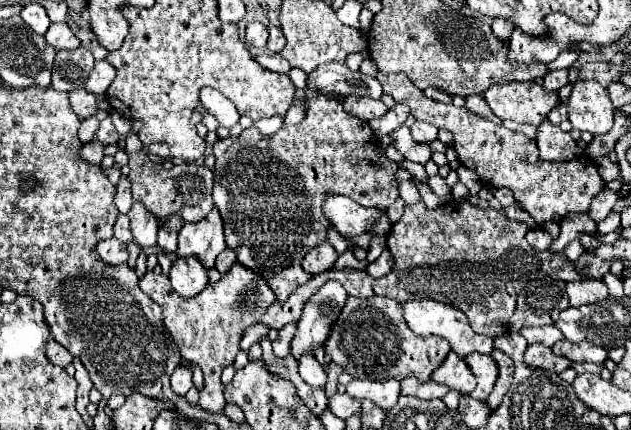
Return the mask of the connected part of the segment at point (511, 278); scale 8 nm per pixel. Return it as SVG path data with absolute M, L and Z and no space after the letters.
M418 201L414 205L406 205L402 217L392 225L390 235L388 235L388 249L394 255L394 267L388 275L374 279L374 277L368 277L366 271L358 271L358 269L350 269L350 267L316 275L306 285L298 287L288 297L288 301L272 303L272 309L268 309L262 323L270 325L274 329L282 329L282 325L286 325L290 321L298 321L308 297L326 279L336 279L342 283L346 293L354 295L354 297L382 295L382 297L390 297L390 299L396 299L402 303L412 301L412 299L432 299L432 301L440 301L446 305L454 305L456 309L460 309L468 315L470 327L476 333L498 337L508 331L508 319L512 317L514 309L516 309L516 295L520 293L520 289L524 289L524 285L528 281L542 279L542 277L562 279L562 281L592 281L592 277L584 271L578 271L576 265L564 253L534 251L526 241L526 233L528 233L528 225L518 223L518 221L510 221L500 211L496 211L492 207L480 209L476 205L470 205L468 201L448 201L446 205L442 205L438 209L426 209L422 201Z

